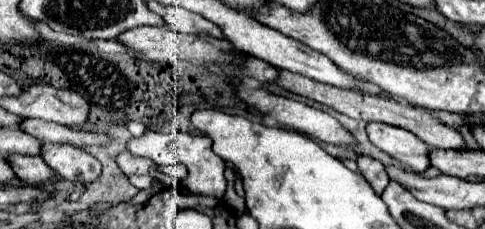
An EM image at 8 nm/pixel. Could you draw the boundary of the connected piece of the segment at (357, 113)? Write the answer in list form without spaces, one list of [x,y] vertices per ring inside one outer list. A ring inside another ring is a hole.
[[[280,70],[280,78],[276,82],[278,86],[284,86],[286,90],[290,92],[296,92],[300,96],[306,96],[314,102],[320,102],[324,106],[330,106],[334,108],[336,112],[340,114],[346,114],[354,120],[364,120],[364,122],[384,122],[384,124],[392,124],[392,126],[398,126],[398,128],[404,128],[404,130],[410,130],[414,136],[418,136],[420,140],[424,140],[428,146],[432,148],[464,148],[464,140],[460,136],[460,132],[452,130],[450,126],[446,126],[444,122],[436,120],[434,116],[430,116],[424,108],[416,108],[416,106],[406,106],[406,104],[400,104],[396,100],[390,100],[390,98],[380,98],[380,96],[374,96],[374,94],[364,94],[364,92],[352,92],[352,90],[342,90],[342,88],[332,88],[328,84],[320,84],[316,80],[310,80],[306,76],[296,76],[296,74],[290,74],[290,72],[282,72]]]

